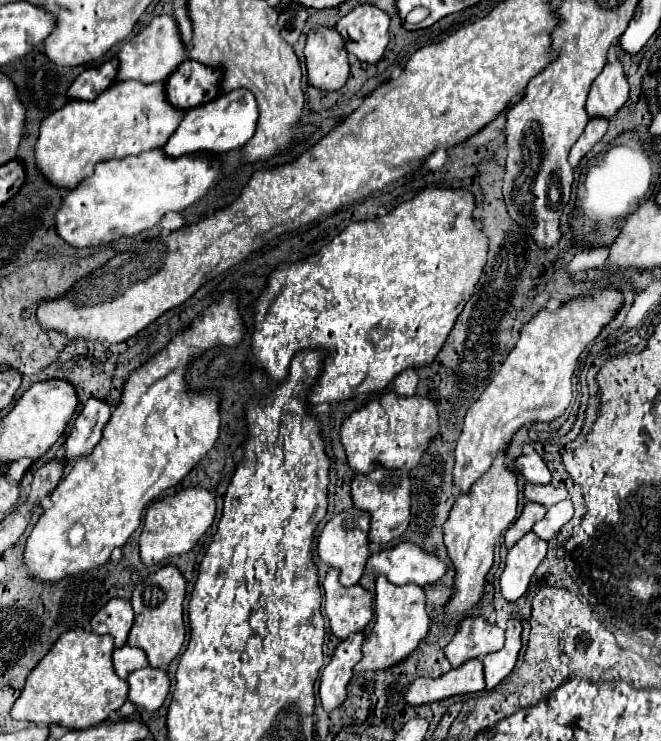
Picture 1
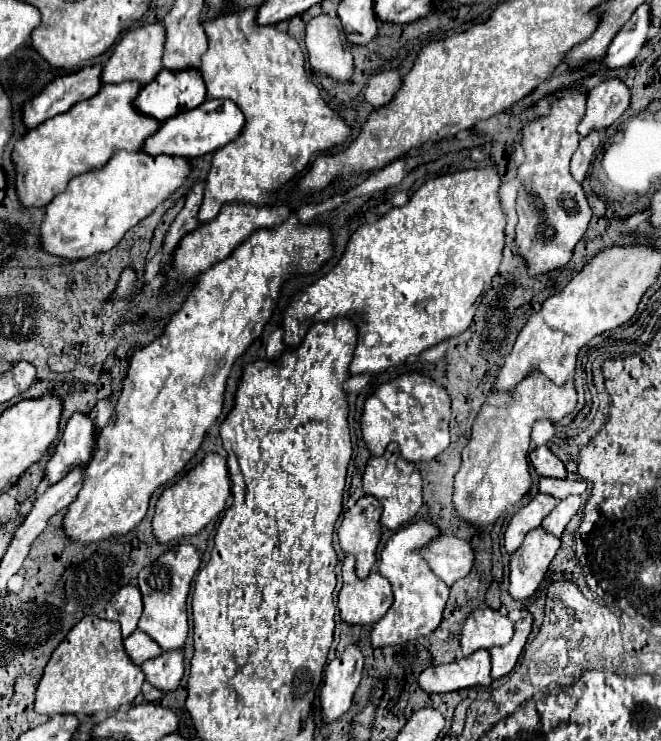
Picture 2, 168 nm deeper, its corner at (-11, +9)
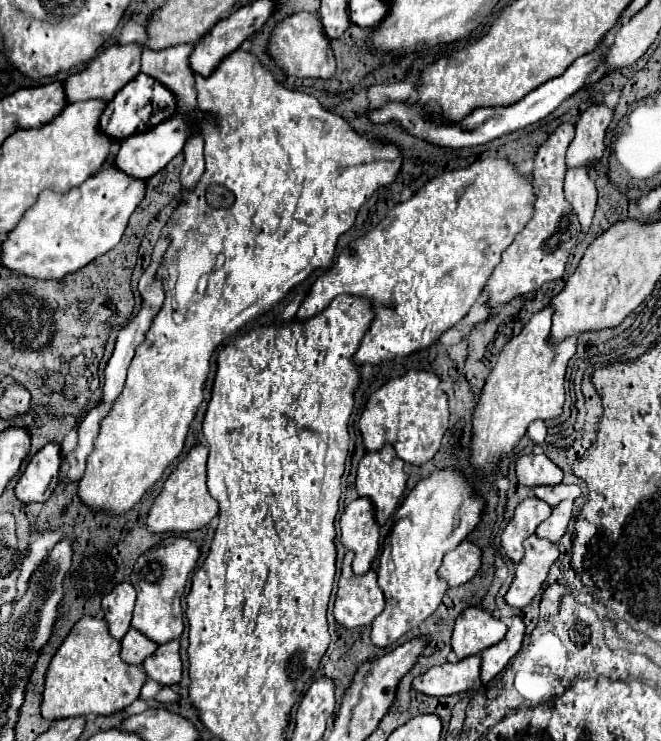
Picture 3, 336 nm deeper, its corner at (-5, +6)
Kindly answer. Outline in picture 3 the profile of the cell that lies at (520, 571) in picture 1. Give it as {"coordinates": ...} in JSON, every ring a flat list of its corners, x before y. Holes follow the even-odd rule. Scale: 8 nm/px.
{"coordinates":[[536,535,524,541,526,555,516,567,516,577,512,581,510,591,506,593,506,603,514,609,526,607,534,595,540,591,542,583,546,581,548,569,558,559,560,551,554,543,540,539]]}

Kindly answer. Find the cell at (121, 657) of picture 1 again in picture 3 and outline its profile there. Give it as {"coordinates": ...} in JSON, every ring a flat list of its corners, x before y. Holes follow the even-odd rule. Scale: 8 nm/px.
{"coordinates":[[130,629,126,633,126,637,122,639,122,659,130,665,142,665,142,661,152,655,156,651,156,643,150,641,144,633,140,633,138,629]]}

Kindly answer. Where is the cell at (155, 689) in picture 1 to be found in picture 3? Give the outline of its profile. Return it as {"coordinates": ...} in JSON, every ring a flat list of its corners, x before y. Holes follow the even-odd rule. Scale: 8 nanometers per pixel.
{"coordinates":[[174,639,166,645,160,645,156,653,152,653,142,663,146,675,162,685,180,683,182,677,182,659,180,659,180,641]]}

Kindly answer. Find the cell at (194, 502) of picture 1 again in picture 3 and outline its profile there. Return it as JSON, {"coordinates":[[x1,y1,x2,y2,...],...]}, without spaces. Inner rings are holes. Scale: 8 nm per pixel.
{"coordinates":[[196,443,170,473,160,495,154,499,154,505,148,515,148,529,152,533,168,533,168,531,184,533,202,529,218,515,218,503,210,497,206,487,206,459,208,459,208,447]]}

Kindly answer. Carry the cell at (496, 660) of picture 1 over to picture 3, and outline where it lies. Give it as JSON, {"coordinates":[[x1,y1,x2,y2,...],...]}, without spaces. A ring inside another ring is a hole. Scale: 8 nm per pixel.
{"coordinates":[[512,617,512,625,508,627,506,637,482,653,482,671,480,671,482,683,492,681,506,667,506,663,520,651,522,639,524,623,520,617]]}

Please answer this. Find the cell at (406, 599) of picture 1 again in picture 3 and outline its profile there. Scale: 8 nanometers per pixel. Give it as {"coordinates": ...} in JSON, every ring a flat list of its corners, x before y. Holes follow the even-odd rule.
{"coordinates":[[454,467,430,473,404,497,394,513,396,521,384,539,378,563,378,585,386,597,386,607,372,623,370,637,374,645,388,647,396,643,438,609,448,589,446,581,438,577,442,557,474,531,484,505,486,501,474,493,468,479]]}

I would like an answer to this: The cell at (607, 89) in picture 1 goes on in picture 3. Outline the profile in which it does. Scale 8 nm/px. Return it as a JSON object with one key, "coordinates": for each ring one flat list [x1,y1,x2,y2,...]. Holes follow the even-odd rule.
{"coordinates":[[592,105,588,107,578,123,576,123,576,137,566,153,566,165,570,167,592,167,596,165,604,151,604,137,606,129,612,121,614,111,606,105]]}

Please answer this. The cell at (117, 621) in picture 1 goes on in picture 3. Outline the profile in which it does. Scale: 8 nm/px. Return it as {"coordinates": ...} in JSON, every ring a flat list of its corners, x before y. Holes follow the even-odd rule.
{"coordinates":[[124,581,118,583,114,591,110,591,102,599,102,609,106,611,106,621,110,627,110,633,120,641,126,631,130,629,130,619,132,619,132,609,136,601,136,591,134,587]]}

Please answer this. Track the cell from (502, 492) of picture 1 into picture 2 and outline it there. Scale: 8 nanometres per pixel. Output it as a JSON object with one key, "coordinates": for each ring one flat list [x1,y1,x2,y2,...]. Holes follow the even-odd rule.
{"coordinates":[[530,374,514,394,490,394,474,420,470,442,462,450,462,468,454,484,454,508,458,518,472,524,476,530,486,530,514,508,528,494,532,484,528,444,534,422,540,418,559,422,574,408,574,382,556,386,542,374]]}

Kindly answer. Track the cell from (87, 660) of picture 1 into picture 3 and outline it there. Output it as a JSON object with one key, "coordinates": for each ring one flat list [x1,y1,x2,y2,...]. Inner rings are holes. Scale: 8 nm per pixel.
{"coordinates":[[86,615,74,625,52,657,42,695,42,717,56,721,76,715,114,715,140,697,144,681,142,665,122,661,120,641,110,635,106,621]]}

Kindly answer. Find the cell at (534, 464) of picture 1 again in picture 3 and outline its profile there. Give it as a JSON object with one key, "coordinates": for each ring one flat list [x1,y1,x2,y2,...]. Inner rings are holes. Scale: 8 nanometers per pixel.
{"coordinates":[[524,455,516,461,516,477,524,487,558,485,562,481,562,469,552,463,546,455]]}

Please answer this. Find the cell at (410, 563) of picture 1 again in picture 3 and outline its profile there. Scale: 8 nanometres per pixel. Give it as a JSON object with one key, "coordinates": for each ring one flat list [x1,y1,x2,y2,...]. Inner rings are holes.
{"coordinates":[[462,541,454,551,444,555,444,561,438,569,438,575,446,579,450,587,468,583,482,565,482,551,470,541]]}

